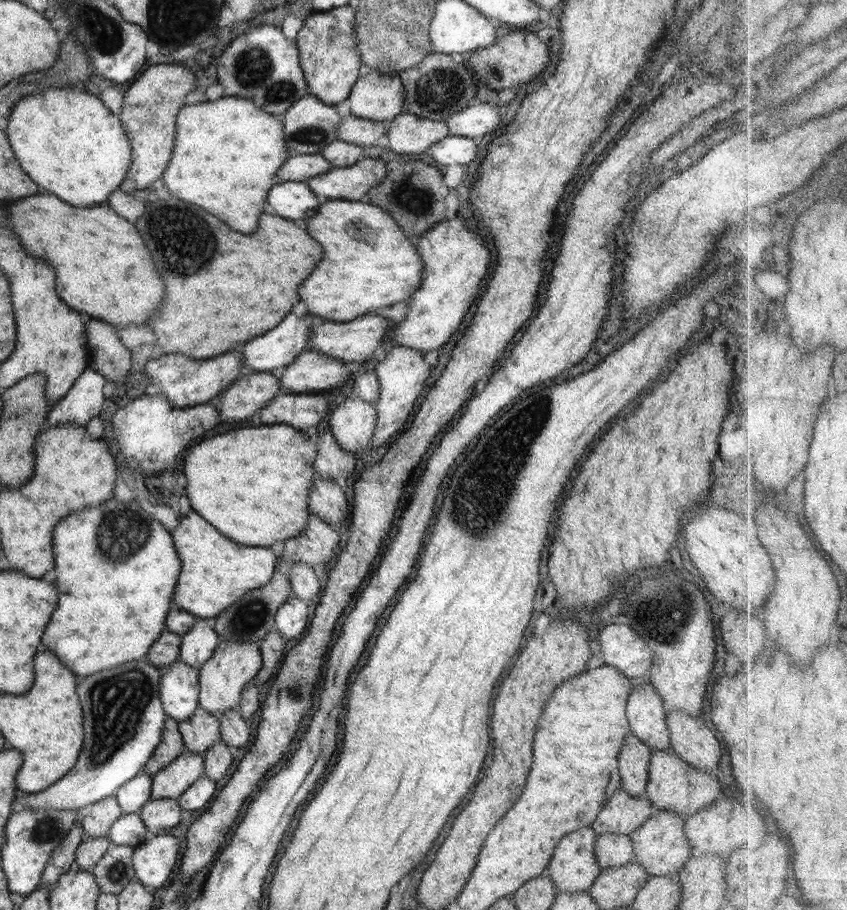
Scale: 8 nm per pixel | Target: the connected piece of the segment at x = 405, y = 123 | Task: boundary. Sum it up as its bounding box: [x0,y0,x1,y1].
[386,112,450,154]

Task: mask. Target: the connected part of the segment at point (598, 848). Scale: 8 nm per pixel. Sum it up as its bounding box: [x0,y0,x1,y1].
[594,833,634,869]

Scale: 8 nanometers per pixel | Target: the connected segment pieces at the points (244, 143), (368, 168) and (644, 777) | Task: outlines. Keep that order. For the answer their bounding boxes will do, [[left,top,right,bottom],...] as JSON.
[[162,98,291,234],[308,152,386,200],[618,732,652,797]]

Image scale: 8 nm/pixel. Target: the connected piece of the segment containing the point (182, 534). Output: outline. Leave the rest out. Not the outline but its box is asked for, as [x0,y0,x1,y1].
[170,512,278,618]

